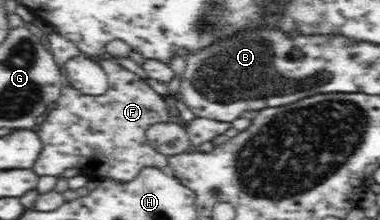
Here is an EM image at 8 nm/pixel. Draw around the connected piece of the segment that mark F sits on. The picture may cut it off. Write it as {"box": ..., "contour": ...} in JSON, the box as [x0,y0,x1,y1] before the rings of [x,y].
{"box":[32,32,169,181],"contour":[[[56,32],[44,36],[51,43],[52,56],[64,80],[58,101],[51,106],[44,122],[39,124],[37,134],[42,142],[42,150],[33,162],[32,170],[38,176],[55,175],[56,177],[59,173],[63,173],[63,169],[81,167],[95,177],[113,177],[113,179],[125,179],[125,181],[131,181],[145,166],[157,166],[165,170],[166,155],[153,149],[146,138],[146,131],[150,125],[169,121],[169,113],[167,113],[167,107],[163,103],[161,94],[155,92],[143,78],[137,76],[133,71],[121,66],[115,60],[103,58],[99,61],[99,65],[108,77],[106,92],[103,95],[83,95],[65,79],[66,71],[64,70],[68,63],[73,62],[74,56],[80,57],[79,48]]]}

